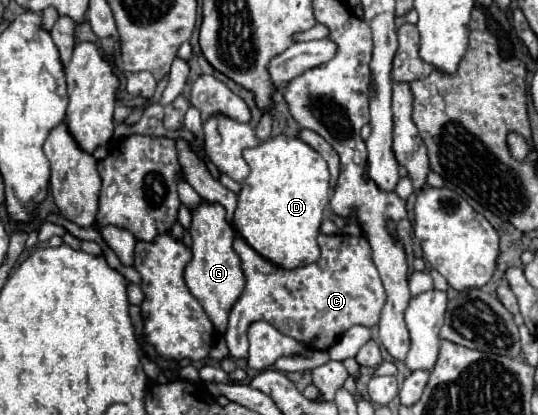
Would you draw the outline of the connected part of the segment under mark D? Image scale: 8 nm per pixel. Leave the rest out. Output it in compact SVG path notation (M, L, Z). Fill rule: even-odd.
M285 134L277 138L269 138L255 148L247 148L243 152L243 158L249 164L251 174L247 176L239 192L239 204L233 218L237 234L243 236L247 244L255 248L263 258L271 260L281 268L297 268L297 266L317 262L321 258L321 250L317 246L319 226L331 194L327 162L301 138L289 138Z

